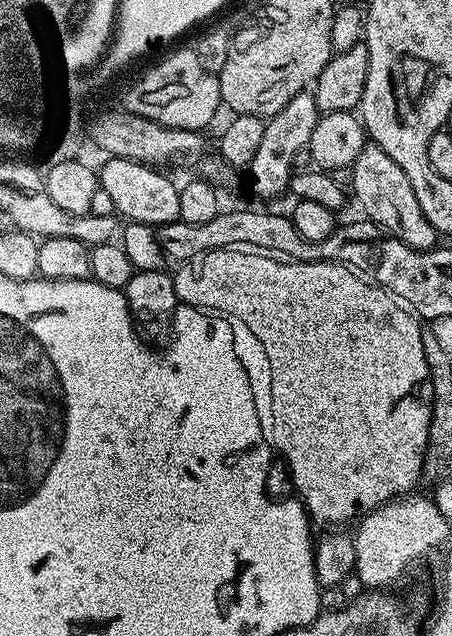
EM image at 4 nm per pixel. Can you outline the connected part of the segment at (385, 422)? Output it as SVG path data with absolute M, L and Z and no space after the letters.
M227 249L225 251L207 251L199 255L197 259L183 262L179 267L182 268L180 268L179 271L175 270L173 272L174 288L176 289L176 297L178 298L179 304L188 307L197 307L216 315L229 317L235 324L241 325L243 328L246 326L247 329L258 338L258 343L262 346L262 351L266 354L267 361L270 362L270 419L268 415L268 431L272 436L272 447L290 471L290 480L293 483L293 490L296 492L297 498L301 499L303 507L306 508L307 515L310 516L315 524L323 523L323 525L326 526L326 529L338 529L343 525L346 525L342 523L352 522L351 524L353 524L355 521L361 520L362 516L367 515L369 511L375 511L377 507L383 507L385 503L390 502L392 499L399 498L403 495L409 495L417 488L414 486L416 486L417 483L420 483L420 480L423 478L426 445L428 443L429 419L432 415L433 407L433 391L428 364L424 357L423 342L421 340L421 333L424 330L423 324L419 322L403 304L399 303L398 300L395 299L390 292L385 291L384 288L374 287L370 283L365 283L363 279L356 277L349 269L341 267L338 263L327 263L325 261L319 261L317 263L296 263L293 261L283 261L269 255L260 255L252 251L235 251L233 249Z

